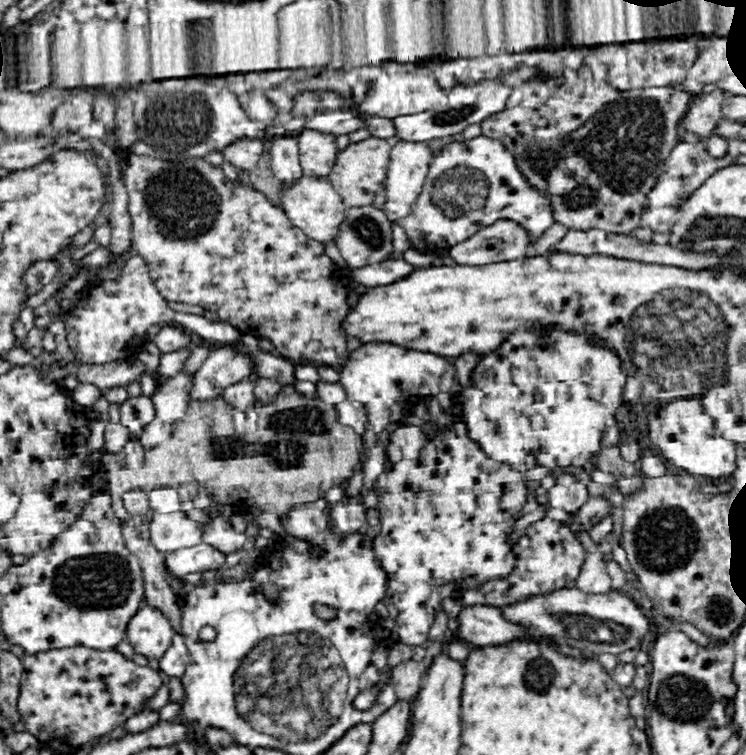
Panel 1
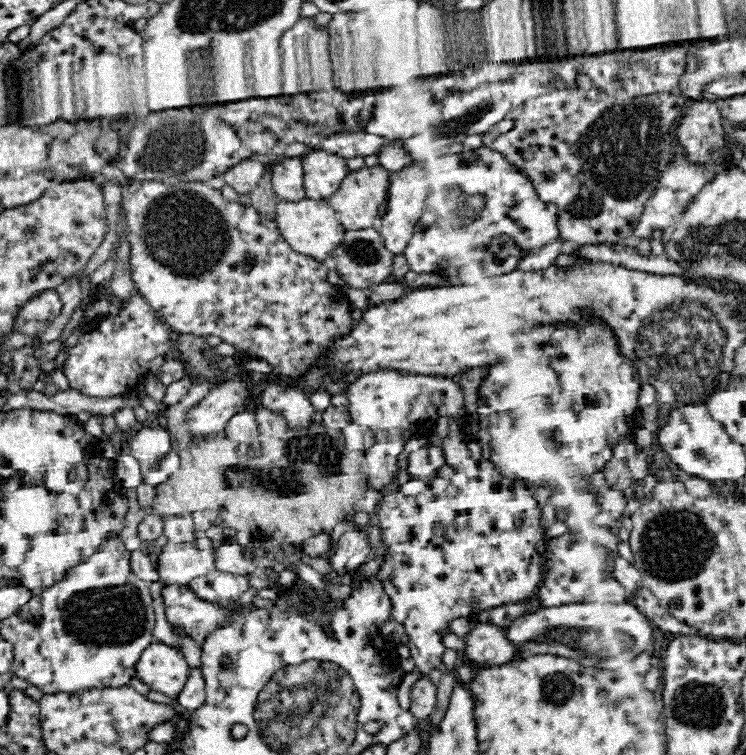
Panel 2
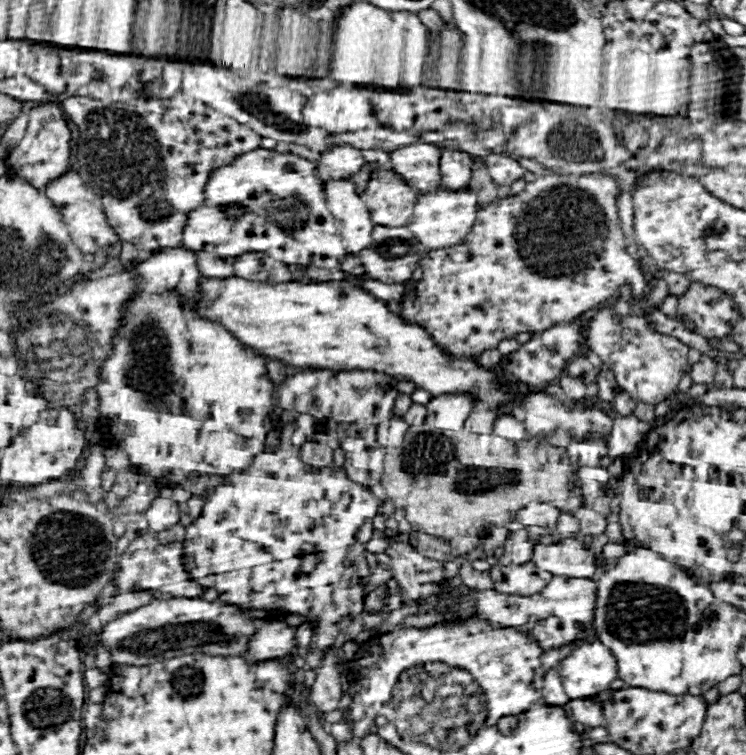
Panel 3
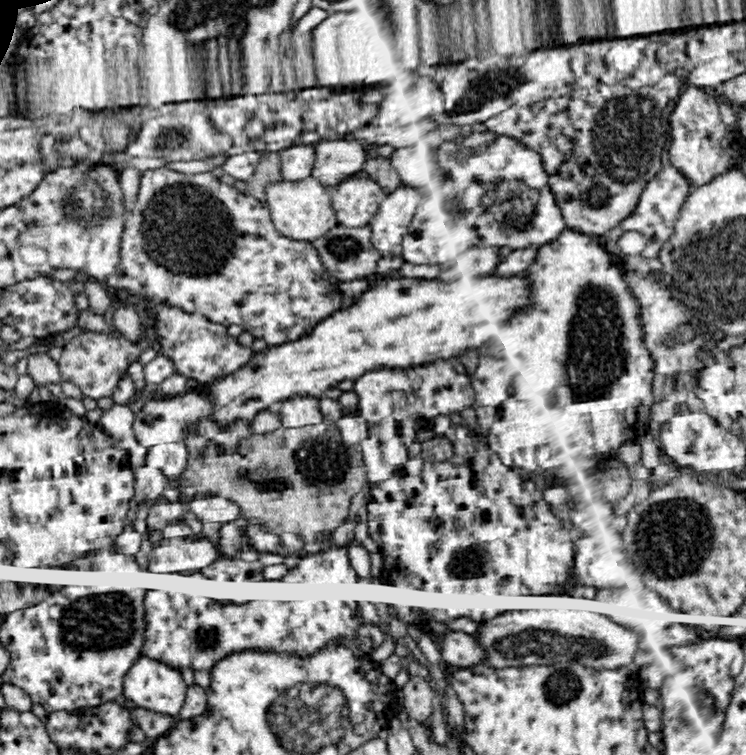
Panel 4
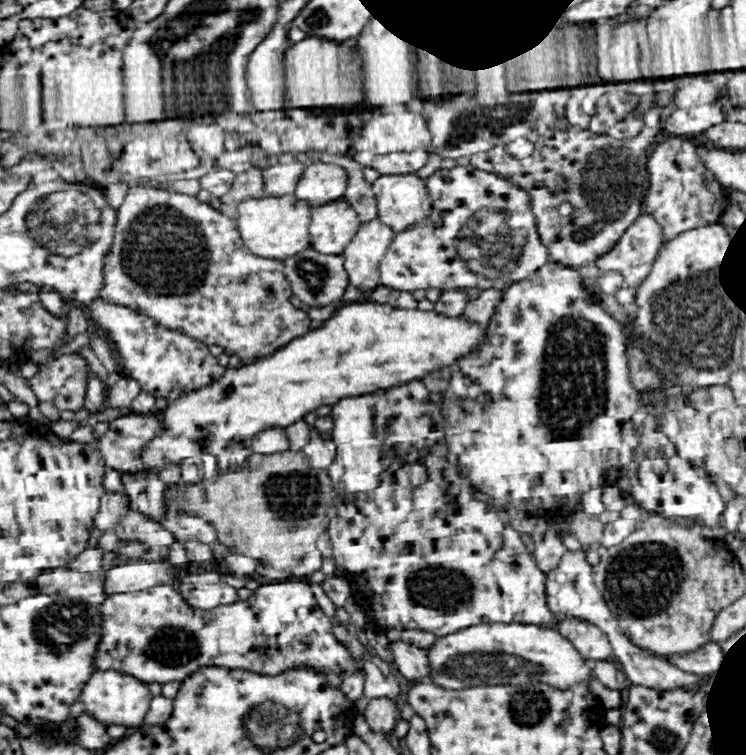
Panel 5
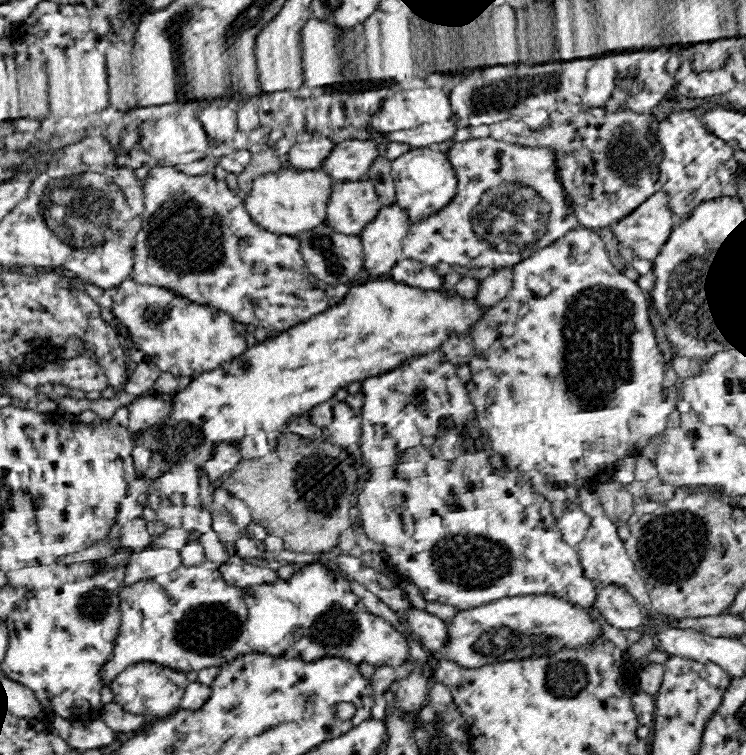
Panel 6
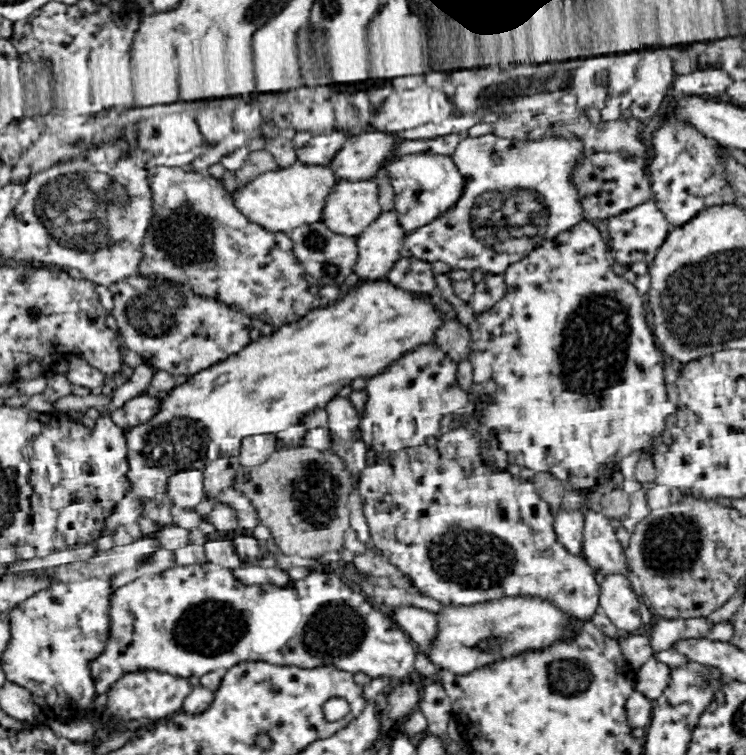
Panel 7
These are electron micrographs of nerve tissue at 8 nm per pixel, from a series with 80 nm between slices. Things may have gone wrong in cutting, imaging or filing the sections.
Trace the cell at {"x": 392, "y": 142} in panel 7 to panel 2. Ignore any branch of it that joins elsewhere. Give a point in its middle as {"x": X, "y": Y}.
{"x": 323, "y": 172}

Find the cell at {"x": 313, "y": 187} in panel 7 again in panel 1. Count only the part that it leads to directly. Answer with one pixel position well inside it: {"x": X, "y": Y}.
{"x": 312, "y": 204}

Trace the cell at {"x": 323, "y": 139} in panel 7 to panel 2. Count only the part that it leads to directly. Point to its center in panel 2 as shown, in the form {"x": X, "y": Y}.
{"x": 288, "y": 184}

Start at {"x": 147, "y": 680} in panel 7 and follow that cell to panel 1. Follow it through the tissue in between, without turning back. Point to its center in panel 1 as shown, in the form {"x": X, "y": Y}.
{"x": 149, "y": 632}

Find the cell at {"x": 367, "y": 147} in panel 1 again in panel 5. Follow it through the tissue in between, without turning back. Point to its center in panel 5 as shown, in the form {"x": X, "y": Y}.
{"x": 333, "y": 226}

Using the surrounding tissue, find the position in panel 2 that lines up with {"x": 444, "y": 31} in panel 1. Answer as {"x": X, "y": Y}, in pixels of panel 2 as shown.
{"x": 439, "y": 45}

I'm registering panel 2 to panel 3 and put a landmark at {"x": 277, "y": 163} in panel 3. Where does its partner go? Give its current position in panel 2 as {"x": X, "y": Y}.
{"x": 467, "y": 159}

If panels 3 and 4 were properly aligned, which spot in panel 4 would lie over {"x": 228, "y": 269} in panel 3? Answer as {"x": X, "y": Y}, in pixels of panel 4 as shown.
{"x": 516, "y": 259}

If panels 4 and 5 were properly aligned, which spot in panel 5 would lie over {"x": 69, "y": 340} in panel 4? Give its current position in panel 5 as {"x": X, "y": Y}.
{"x": 42, "y": 357}

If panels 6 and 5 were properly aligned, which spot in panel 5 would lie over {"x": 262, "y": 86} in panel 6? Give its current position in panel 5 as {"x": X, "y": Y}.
{"x": 246, "y": 106}

